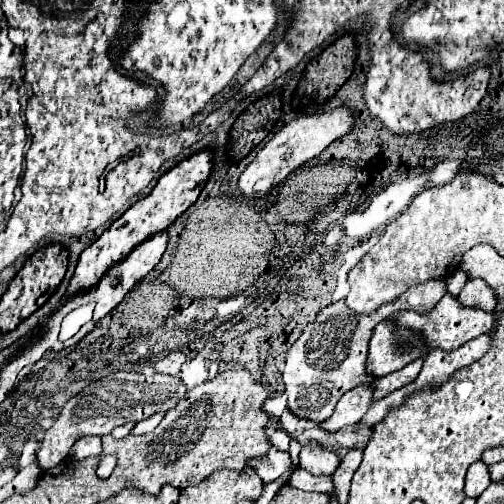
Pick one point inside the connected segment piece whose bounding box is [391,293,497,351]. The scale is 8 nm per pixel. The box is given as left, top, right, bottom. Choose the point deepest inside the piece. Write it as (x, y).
(448, 326)

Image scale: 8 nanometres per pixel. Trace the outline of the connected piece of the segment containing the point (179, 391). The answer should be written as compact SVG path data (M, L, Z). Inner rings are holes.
M117 371L111 377L103 377L95 383L91 383L89 387L85 387L79 395L75 395L73 399L69 399L65 403L59 419L55 421L55 425L49 431L45 431L45 437L41 439L41 449L37 451L37 461L39 461L41 469L47 471L47 469L59 465L61 459L65 459L69 455L69 449L77 439L81 439L85 435L101 437L101 435L111 433L115 427L119 427L123 423L129 423L129 421L137 423L137 421L143 421L159 411L169 411L181 401L183 393L185 393L185 387L179 377L163 375L159 371L155 371L151 375Z

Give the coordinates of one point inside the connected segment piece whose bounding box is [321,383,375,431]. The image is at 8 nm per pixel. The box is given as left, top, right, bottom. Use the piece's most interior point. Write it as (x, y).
(353, 405)

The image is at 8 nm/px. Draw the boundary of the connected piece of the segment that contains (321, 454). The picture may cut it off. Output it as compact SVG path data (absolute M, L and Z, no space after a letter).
M309 441L301 447L299 467L311 475L333 475L341 459L335 449L325 449L319 441Z

